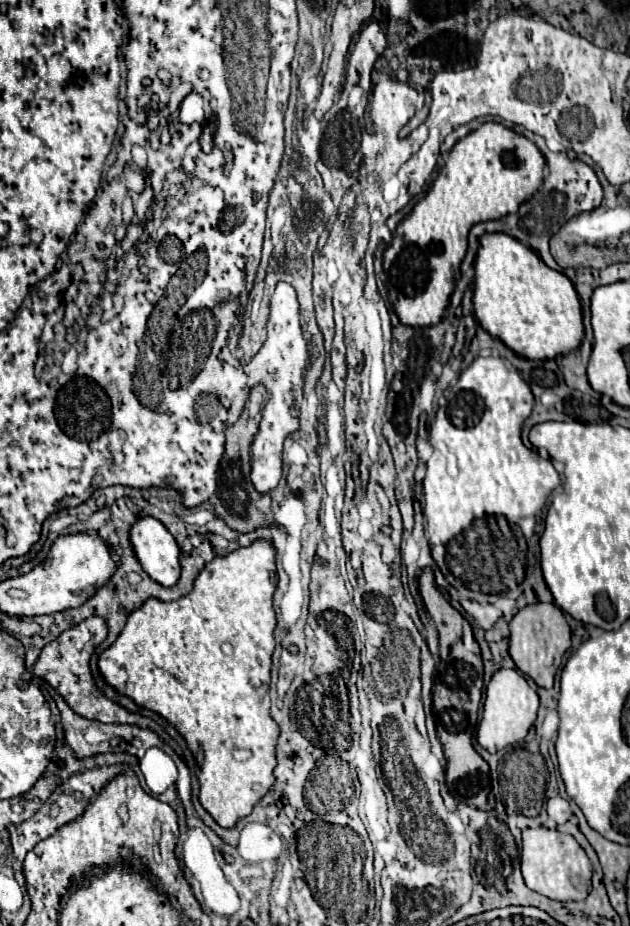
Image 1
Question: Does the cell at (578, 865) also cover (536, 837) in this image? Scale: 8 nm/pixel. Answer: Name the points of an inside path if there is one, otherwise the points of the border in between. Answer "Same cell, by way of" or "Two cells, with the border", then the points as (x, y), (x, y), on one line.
Same cell, by way of (559, 852)

